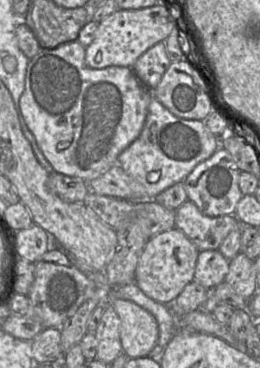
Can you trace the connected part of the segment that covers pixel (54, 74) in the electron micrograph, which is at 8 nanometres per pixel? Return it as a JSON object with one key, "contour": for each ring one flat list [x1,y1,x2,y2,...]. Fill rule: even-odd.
{"contour":[[77,40,54,49,40,49,29,60,20,109,29,130,55,172,85,182,98,178,117,164,118,156,140,135,153,97,130,67,92,69,85,63,86,48]]}

